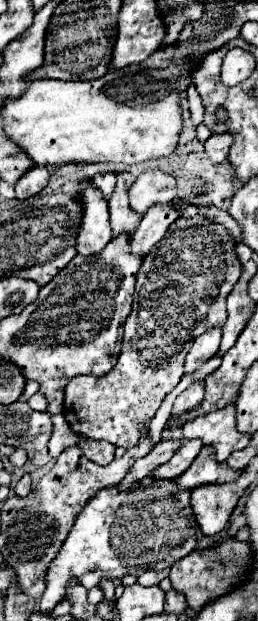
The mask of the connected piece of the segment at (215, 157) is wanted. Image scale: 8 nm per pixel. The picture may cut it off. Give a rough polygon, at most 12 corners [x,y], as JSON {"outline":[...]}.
{"outline":[[212,133],[204,143],[212,163],[224,163],[232,133]]}

